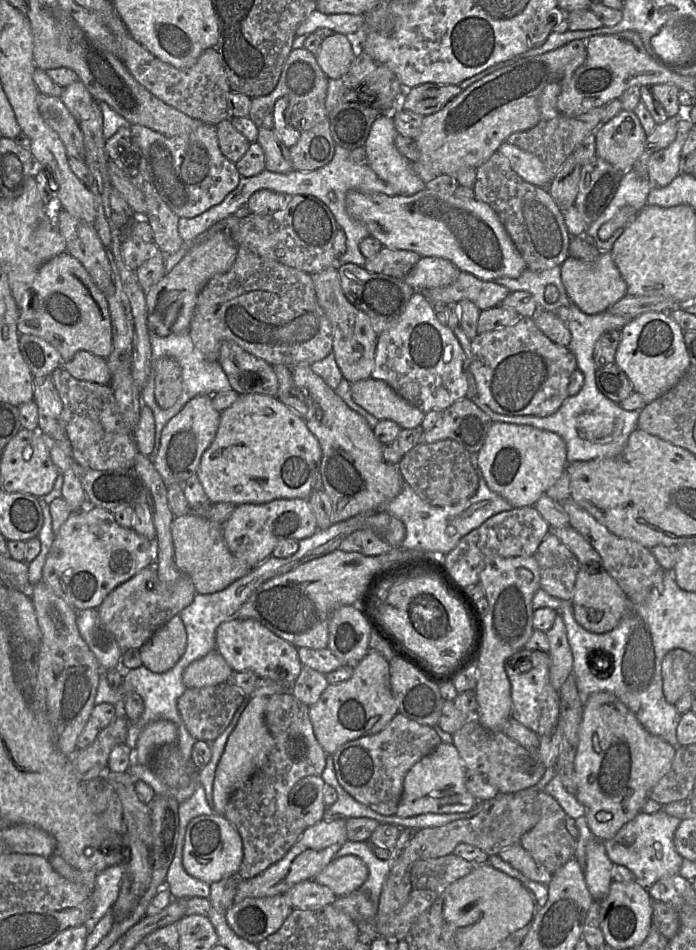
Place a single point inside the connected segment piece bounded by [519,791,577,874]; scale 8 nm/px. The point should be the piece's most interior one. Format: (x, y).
(549, 842)

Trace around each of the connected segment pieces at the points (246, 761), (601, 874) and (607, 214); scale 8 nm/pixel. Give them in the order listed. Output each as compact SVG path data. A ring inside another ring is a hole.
M251 697L238 723L229 735L224 751L217 764L213 783L213 814L225 814L232 794L241 788L267 761L275 742L265 722L268 697Z
M597 838L589 841L586 846L583 873L593 900L600 902L608 895L613 881L612 866L613 863L607 856L604 841Z
M633 169L624 172L614 197L600 216L588 226L584 233L585 238L592 240L601 253L610 252L615 241L624 232L624 228L618 228L607 240L599 238L599 229L624 206L633 206L637 211L643 209L647 205L649 192L648 178L640 177Z

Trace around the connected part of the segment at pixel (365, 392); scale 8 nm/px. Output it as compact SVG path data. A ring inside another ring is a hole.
M371 377L350 385L353 401L378 420L391 420L402 429L420 427L424 414L382 380Z

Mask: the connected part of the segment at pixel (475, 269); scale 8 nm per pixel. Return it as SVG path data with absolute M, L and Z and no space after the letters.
M426 187L411 196L353 190L347 193L345 202L347 212L363 223L370 236L379 240L383 247L410 250L421 257L444 258L460 271L485 281L498 277L517 278L527 269L497 213L481 200L458 198Z

